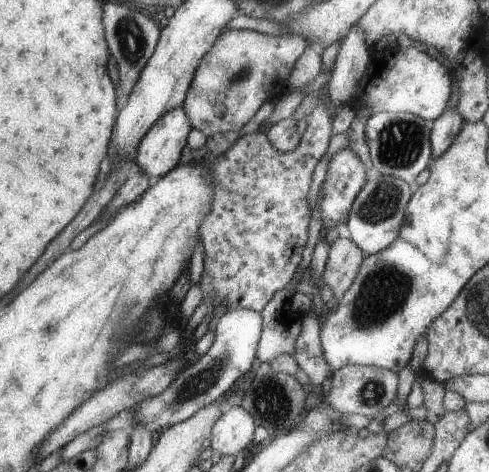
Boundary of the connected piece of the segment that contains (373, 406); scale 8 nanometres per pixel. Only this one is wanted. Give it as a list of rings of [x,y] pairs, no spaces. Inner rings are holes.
[[[362,365],[343,366],[334,371],[330,377],[332,388],[328,396],[323,396],[323,401],[330,403],[344,415],[361,414],[372,418],[394,400],[399,383],[399,376],[391,370]]]

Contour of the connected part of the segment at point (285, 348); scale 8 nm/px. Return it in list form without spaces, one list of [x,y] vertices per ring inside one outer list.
[[[286,285],[259,312],[263,320],[256,355],[261,364],[270,364],[278,355],[292,354],[302,332],[303,313],[292,308],[295,288]]]

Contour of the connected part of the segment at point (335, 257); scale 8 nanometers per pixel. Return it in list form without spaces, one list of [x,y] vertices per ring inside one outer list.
[[[337,238],[331,244],[323,272],[323,281],[338,300],[352,286],[366,254],[349,238]]]

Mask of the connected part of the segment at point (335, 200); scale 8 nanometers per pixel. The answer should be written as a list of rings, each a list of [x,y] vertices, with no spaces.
[[[350,148],[337,151],[329,161],[325,176],[324,198],[320,200],[323,228],[346,222],[351,206],[364,183],[366,168]]]

